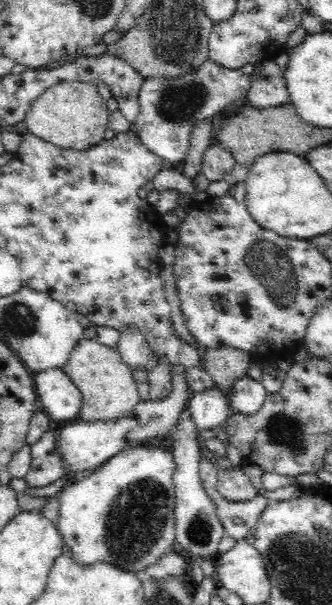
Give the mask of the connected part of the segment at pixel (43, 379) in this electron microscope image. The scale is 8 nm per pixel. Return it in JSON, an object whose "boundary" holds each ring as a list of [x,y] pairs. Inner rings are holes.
{"boundary":[[[50,369],[34,374],[34,389],[44,411],[59,425],[76,417],[81,409],[80,392],[63,370]]]}

